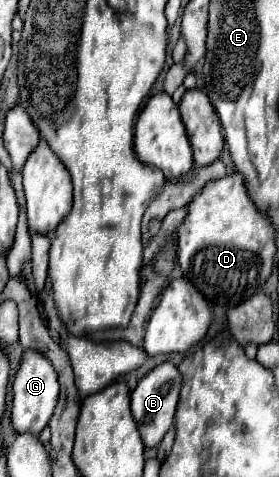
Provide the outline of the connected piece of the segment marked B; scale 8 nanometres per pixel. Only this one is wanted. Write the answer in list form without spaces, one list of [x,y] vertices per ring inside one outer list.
[[[161,363],[155,369],[151,369],[131,393],[131,413],[135,417],[145,447],[157,447],[165,437],[165,433],[171,429],[179,401],[179,389],[181,389],[181,375],[177,367],[173,363]]]

